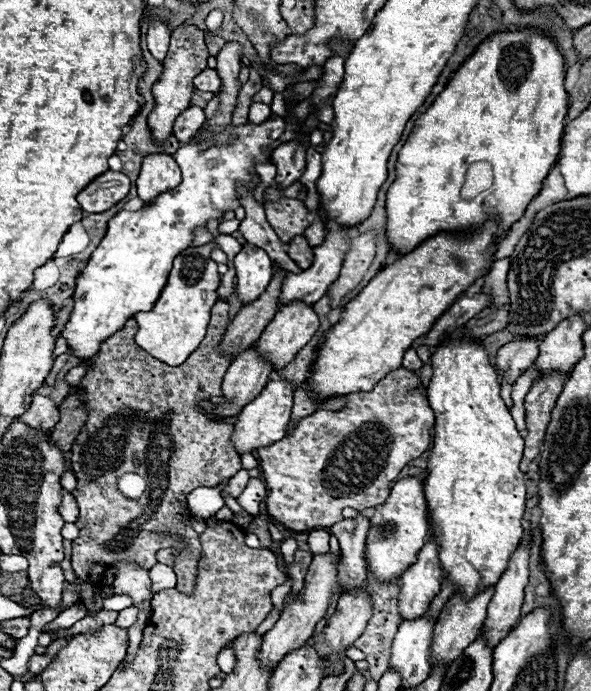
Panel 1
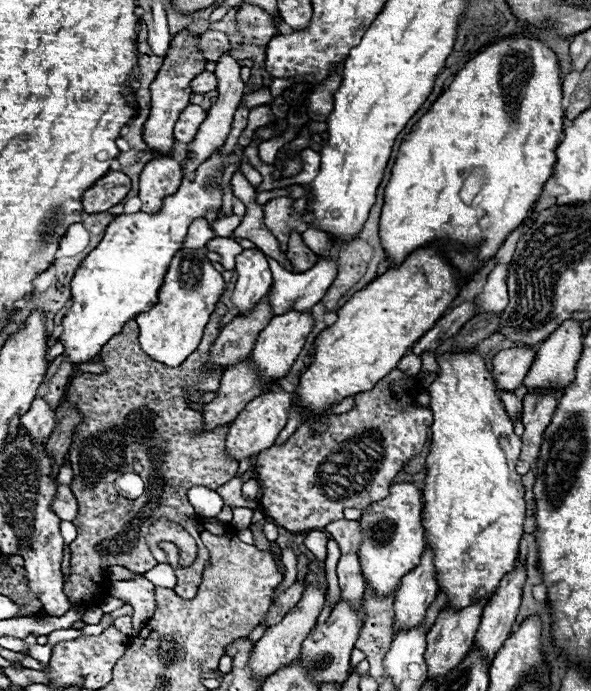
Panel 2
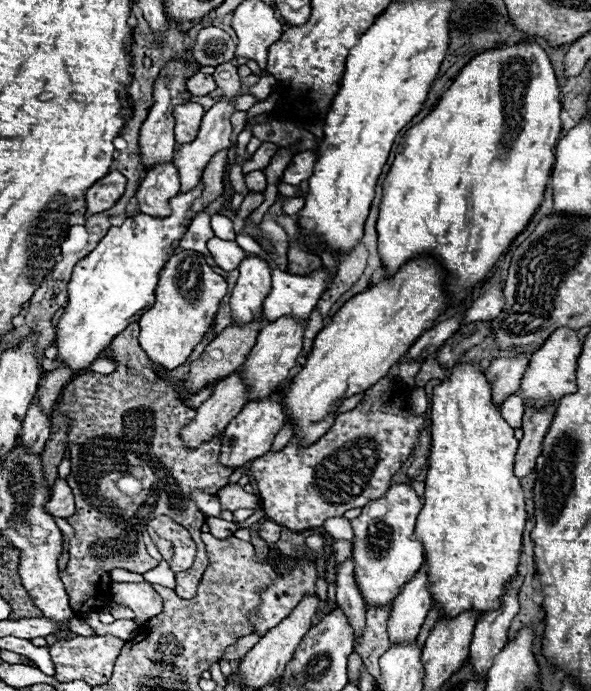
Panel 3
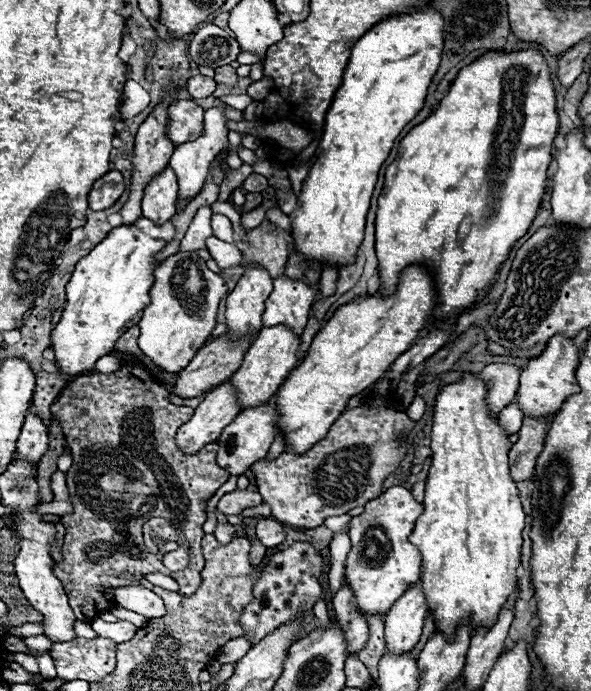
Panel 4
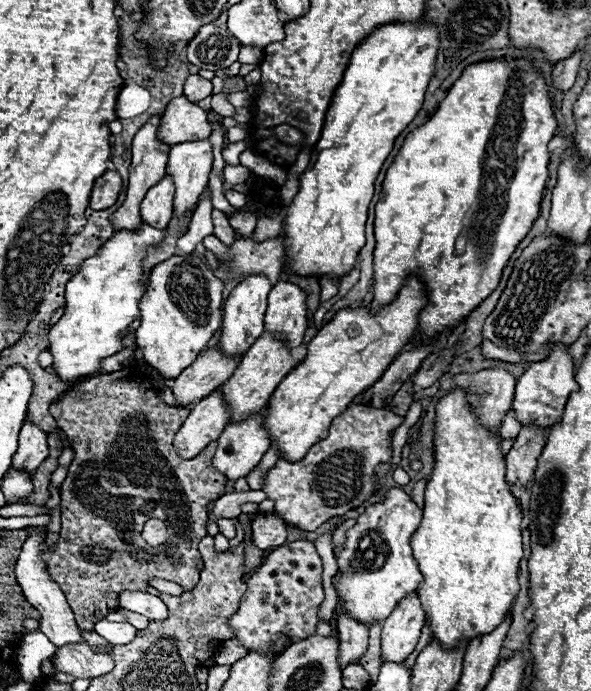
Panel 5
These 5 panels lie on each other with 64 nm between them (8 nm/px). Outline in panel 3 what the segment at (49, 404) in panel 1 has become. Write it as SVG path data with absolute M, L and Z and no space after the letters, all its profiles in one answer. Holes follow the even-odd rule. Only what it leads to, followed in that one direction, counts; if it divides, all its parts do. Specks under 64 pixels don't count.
M34 402L26 416L24 416L24 422L22 422L22 444L26 448L32 448L32 452L42 452L46 442L48 442L48 436L50 436L50 416L44 414L42 406L38 402Z

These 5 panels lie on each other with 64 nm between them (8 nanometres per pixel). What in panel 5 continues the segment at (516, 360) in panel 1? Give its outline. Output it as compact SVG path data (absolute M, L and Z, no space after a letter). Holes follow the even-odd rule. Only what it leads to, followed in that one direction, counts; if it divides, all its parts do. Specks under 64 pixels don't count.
M486 368L472 374L454 374L452 380L472 392L470 400L480 416L480 422L498 434L504 414L512 408L516 376L504 368Z

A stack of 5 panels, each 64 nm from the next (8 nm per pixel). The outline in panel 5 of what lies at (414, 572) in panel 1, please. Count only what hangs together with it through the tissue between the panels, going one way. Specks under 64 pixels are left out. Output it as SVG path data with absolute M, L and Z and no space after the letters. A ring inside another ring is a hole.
M408 594L384 620L382 628L382 660L406 660L420 638L426 622L418 594Z

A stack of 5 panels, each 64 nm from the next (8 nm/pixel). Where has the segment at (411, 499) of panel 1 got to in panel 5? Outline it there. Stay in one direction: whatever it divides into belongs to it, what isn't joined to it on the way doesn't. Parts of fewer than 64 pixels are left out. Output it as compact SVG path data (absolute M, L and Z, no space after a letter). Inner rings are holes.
M402 488L386 492L382 502L370 504L364 514L356 518L356 524L346 532L346 546L338 552L336 562L340 580L336 592L342 608L360 618L364 624L372 620L384 620L396 608L396 604L418 590L422 574L410 548L410 538L422 520L422 508L416 506Z

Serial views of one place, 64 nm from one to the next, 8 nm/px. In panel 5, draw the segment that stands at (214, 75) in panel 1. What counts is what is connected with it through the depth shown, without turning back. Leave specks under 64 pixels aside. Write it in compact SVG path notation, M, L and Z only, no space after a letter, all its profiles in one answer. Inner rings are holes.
M192 74L192 76L188 76L188 80L184 84L184 96L194 102L204 100L206 96L212 96L212 82L198 74Z

